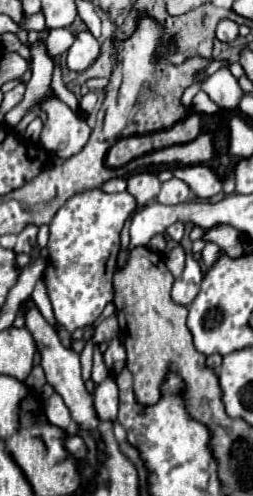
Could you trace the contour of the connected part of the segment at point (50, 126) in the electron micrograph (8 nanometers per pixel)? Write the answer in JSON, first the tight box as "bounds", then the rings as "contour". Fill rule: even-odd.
{"bounds":[37,98,91,160],"contour":[[[53,98],[53,102],[45,102],[45,106],[41,108],[47,112],[49,118],[43,126],[37,144],[63,160],[79,154],[85,148],[91,134],[87,120],[75,114],[59,98]]]}

